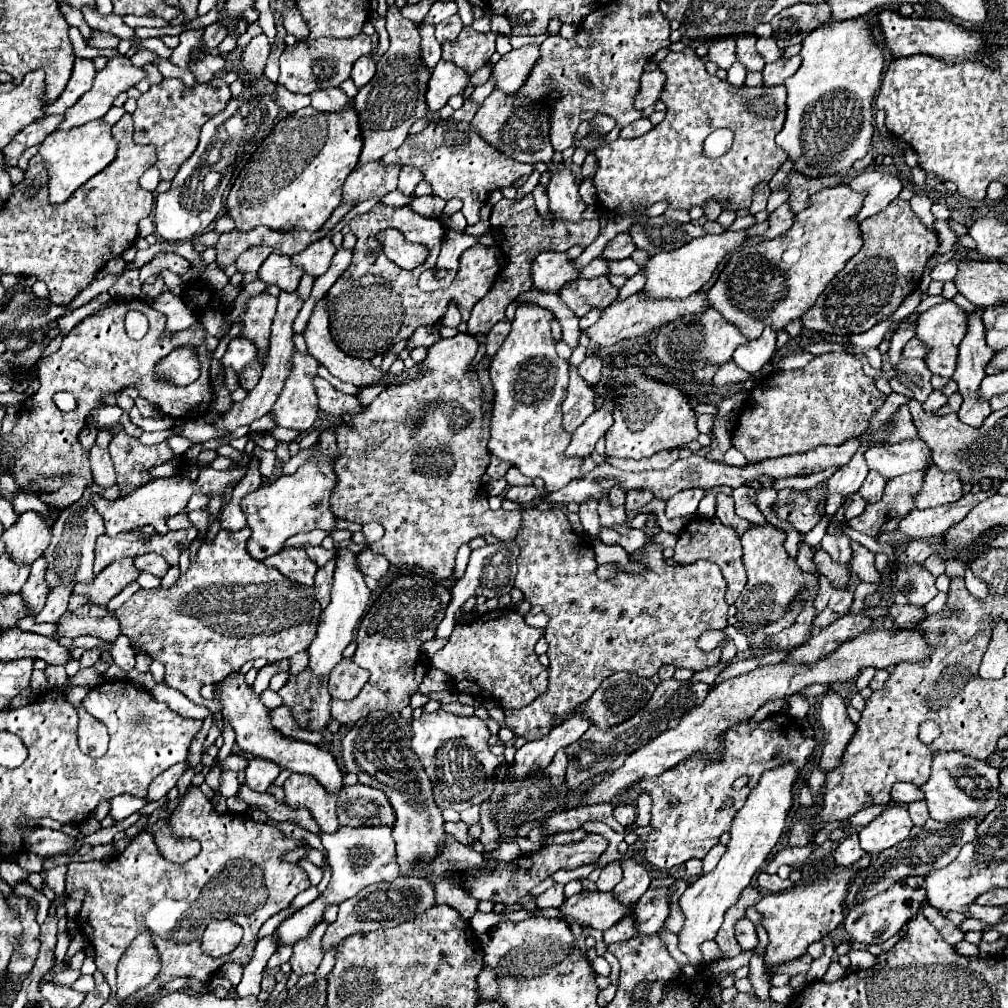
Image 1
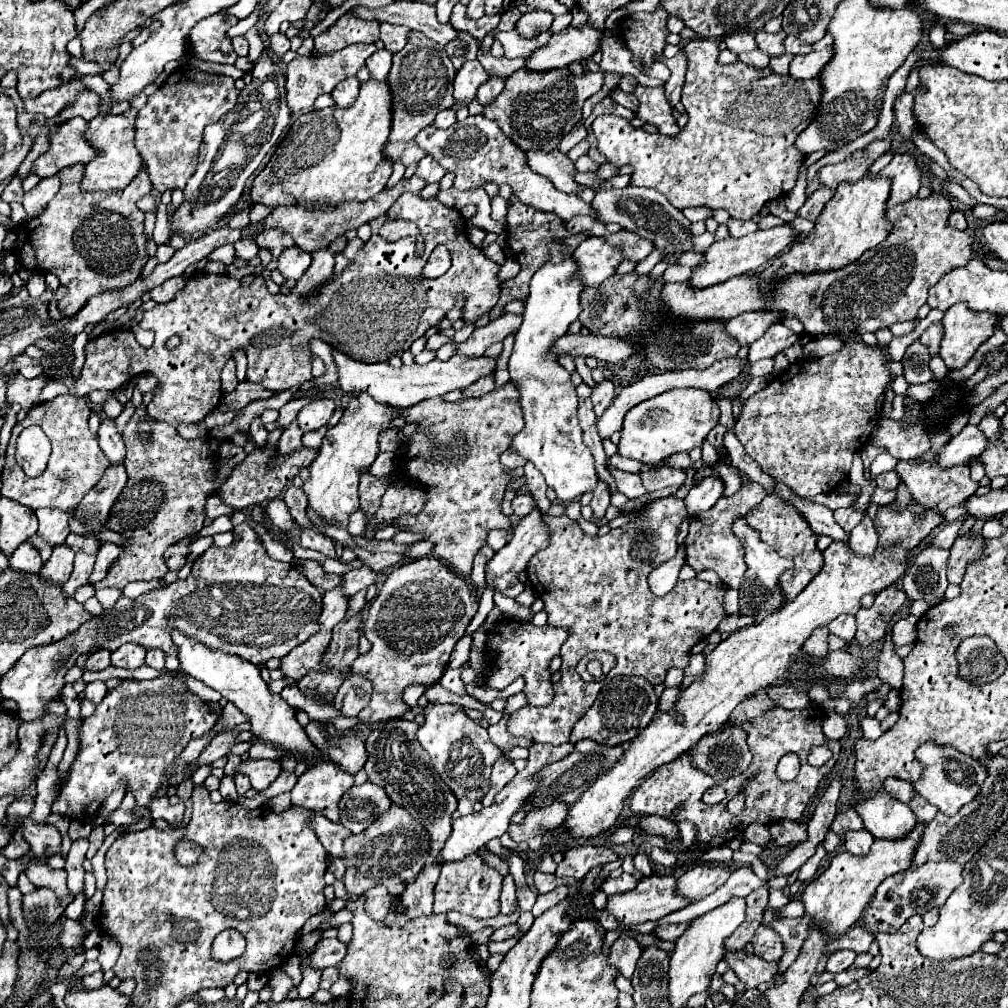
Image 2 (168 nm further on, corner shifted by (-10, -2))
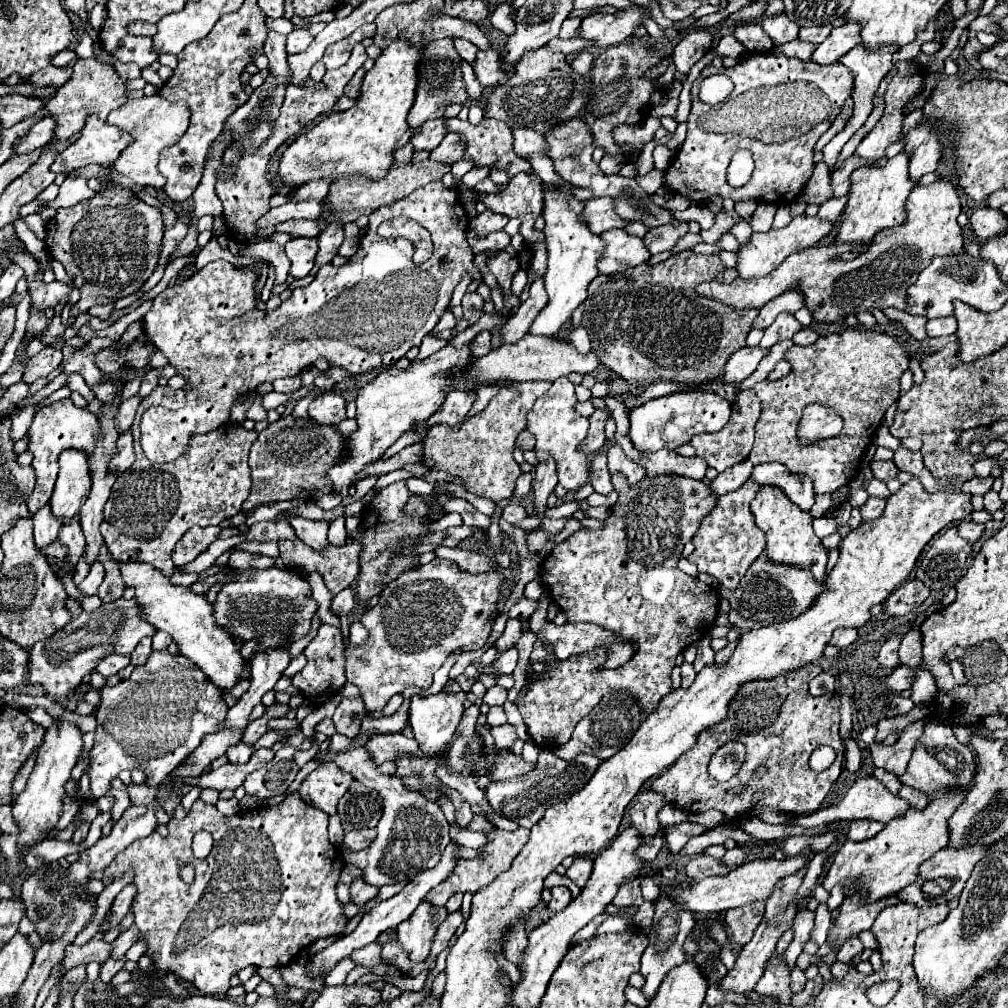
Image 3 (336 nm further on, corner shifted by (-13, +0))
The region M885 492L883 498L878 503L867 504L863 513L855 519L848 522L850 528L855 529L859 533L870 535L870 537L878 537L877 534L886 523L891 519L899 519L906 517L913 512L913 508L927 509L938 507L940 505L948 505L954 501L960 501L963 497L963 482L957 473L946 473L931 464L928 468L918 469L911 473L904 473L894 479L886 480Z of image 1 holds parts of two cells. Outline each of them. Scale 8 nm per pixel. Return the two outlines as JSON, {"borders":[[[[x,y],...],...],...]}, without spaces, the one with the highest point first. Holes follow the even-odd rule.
{"borders":[[[[931,464],[926,468],[921,492],[916,498],[916,509],[927,509],[960,501],[963,482],[957,473],[946,473]]],[[[926,468],[904,473],[886,480],[883,498],[878,503],[867,504],[863,513],[848,522],[859,533],[878,537],[877,534],[891,519],[906,517],[916,508],[916,498],[921,492]]]]}

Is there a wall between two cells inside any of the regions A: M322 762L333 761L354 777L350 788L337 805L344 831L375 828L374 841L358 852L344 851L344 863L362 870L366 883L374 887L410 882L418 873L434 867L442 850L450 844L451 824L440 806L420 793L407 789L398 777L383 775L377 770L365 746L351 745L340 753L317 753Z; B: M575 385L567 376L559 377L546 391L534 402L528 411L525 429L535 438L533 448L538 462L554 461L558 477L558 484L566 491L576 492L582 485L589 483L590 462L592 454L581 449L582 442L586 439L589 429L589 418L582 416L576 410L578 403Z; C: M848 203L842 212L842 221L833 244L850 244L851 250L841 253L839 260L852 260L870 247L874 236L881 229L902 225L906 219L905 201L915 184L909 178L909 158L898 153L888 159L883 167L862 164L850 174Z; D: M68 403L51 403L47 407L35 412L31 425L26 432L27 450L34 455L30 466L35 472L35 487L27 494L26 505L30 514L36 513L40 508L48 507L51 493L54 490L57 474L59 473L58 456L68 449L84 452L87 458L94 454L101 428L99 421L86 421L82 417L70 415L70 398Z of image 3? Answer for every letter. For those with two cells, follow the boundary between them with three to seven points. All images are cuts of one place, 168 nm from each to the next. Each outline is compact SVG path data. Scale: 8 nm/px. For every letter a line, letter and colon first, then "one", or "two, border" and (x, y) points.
A: two, border (355, 780), (357, 779), (367, 787), (373, 788), (381, 797), (382, 808), (375, 828)
B: one
C: one
D: one

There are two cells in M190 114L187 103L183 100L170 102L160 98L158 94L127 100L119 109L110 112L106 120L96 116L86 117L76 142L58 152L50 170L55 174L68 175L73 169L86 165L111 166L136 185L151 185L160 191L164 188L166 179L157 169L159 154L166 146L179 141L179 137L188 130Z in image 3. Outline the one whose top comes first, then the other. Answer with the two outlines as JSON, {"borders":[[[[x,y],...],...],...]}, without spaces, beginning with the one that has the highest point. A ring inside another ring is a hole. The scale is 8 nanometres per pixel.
{"borders":[[[[158,94],[127,100],[119,109],[114,109],[109,113],[106,123],[129,133],[133,141],[119,153],[119,157],[113,162],[113,169],[120,175],[129,177],[136,185],[151,185],[158,191],[163,189],[166,179],[157,169],[159,154],[166,146],[179,141],[179,137],[188,130],[190,114],[187,103],[183,100],[170,102],[160,98]]],[[[88,116],[76,142],[58,152],[50,170],[55,174],[68,175],[73,169],[91,164],[112,167],[119,153],[132,141],[133,138],[126,131],[96,116]]]]}

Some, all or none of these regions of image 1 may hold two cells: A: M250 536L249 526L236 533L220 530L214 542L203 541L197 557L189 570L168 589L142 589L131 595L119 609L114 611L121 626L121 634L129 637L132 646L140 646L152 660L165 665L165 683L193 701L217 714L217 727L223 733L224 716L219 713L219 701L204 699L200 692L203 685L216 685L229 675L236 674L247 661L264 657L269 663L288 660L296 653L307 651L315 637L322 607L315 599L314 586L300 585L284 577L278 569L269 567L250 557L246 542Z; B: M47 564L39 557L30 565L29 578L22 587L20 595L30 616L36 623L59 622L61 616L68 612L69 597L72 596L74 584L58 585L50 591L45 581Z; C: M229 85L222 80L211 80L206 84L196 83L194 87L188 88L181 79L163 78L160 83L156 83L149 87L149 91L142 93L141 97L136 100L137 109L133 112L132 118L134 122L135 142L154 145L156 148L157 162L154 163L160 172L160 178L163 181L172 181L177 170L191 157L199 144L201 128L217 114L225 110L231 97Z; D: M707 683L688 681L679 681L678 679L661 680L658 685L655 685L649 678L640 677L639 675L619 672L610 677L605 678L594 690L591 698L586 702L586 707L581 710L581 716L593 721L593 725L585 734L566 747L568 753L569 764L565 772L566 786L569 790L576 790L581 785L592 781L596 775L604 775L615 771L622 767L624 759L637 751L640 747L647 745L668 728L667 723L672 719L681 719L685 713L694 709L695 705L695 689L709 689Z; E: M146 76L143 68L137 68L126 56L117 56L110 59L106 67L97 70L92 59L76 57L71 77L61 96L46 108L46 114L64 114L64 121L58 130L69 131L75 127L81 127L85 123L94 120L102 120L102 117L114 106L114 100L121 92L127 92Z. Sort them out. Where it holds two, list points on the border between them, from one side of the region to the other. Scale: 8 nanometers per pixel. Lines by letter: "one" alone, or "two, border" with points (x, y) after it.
A: one
B: two, border (50, 591), (46, 596), (44, 605), (34, 616)
C: one
D: two, border (656, 685), (646, 703), (627, 719), (606, 727), (599, 727), (593, 724)
E: two, border (98, 70), (88, 90), (64, 114)

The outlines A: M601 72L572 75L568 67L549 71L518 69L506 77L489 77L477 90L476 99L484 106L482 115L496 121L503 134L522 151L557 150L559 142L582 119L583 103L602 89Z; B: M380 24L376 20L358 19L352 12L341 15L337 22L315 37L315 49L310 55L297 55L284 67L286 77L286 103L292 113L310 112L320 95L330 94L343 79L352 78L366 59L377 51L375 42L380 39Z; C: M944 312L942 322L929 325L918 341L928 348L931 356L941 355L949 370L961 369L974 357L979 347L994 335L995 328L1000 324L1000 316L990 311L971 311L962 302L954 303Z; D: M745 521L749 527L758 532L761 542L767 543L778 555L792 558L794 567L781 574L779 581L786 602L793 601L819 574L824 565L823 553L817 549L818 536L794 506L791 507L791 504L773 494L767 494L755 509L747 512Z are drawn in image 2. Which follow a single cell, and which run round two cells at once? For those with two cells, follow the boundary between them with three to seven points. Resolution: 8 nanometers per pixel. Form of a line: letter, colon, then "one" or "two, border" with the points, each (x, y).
A: two, border (506, 78), (500, 93), (484, 106)
B: two, border (373, 44), (352, 42), (331, 54), (313, 52)
C: two, border (942, 322), (943, 335), (938, 353)
D: one

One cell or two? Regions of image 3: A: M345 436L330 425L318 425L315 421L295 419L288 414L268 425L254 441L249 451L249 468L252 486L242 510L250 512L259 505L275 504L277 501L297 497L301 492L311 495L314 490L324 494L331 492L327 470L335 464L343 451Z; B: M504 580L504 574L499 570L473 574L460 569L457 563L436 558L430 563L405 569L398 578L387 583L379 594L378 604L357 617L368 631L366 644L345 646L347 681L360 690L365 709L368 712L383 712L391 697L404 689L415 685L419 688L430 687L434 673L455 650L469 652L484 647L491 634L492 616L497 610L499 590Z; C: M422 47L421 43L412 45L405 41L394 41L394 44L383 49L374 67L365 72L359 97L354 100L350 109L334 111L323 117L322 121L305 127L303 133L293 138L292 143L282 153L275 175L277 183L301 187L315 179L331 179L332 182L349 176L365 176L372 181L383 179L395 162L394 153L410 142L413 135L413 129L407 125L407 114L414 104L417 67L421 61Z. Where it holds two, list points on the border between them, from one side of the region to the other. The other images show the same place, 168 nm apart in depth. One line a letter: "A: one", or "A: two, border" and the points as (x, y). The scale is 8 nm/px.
A: one
B: one
C: one

